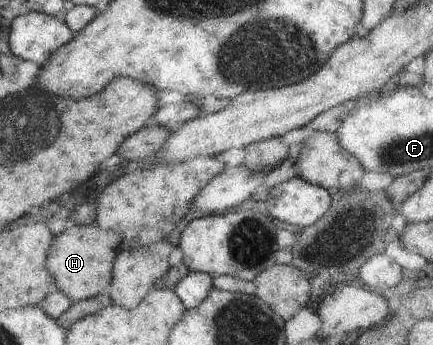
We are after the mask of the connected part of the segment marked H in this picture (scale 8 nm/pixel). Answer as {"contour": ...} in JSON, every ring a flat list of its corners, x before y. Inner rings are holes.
{"contour":[[94,203,80,204,71,212,72,222,62,232,53,235,44,266,46,272,50,272,56,289,70,300,81,301,105,291,110,284,110,270,116,253,116,244,109,232,100,230,93,223]]}

